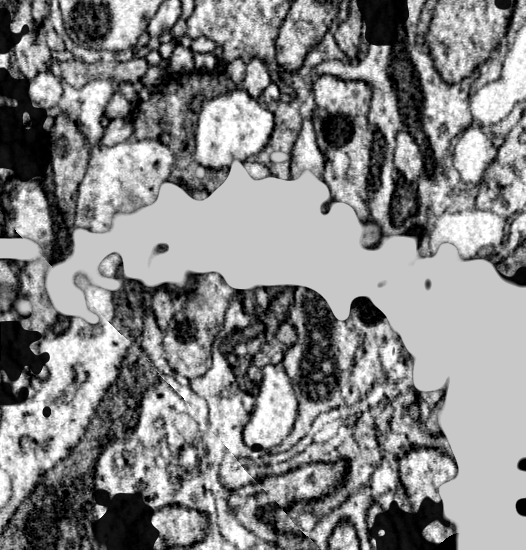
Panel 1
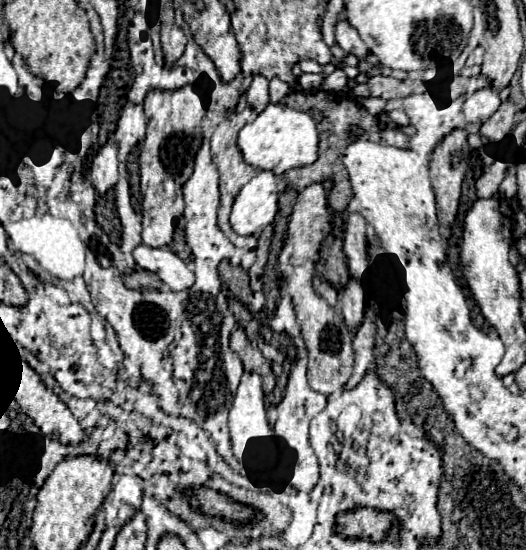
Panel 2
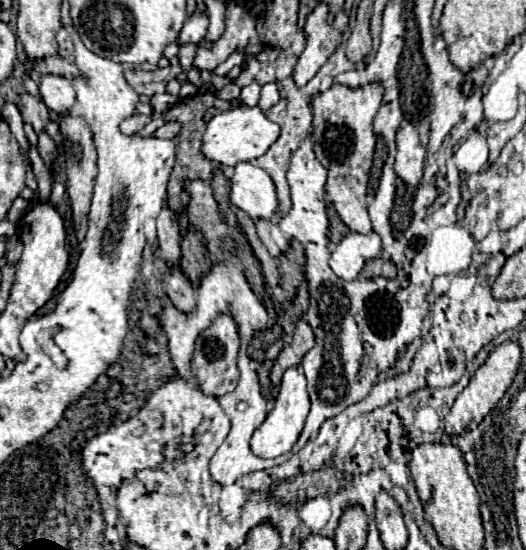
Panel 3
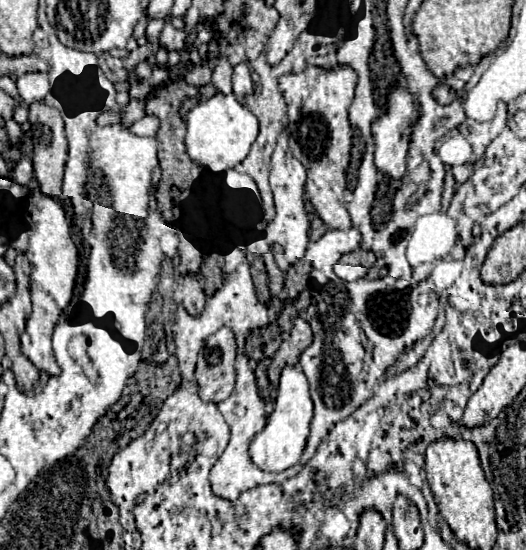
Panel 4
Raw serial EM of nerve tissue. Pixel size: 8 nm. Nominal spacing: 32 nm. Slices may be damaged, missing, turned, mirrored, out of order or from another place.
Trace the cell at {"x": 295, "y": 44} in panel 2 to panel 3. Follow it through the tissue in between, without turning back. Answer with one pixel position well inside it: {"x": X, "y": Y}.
{"x": 267, "y": 33}

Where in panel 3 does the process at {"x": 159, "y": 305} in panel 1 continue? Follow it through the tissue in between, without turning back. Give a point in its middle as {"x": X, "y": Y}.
{"x": 181, "y": 292}

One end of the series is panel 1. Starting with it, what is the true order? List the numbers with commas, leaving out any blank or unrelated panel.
1, 2, 3, 4

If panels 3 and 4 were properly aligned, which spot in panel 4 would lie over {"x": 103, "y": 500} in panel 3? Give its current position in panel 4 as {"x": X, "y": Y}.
{"x": 121, "y": 520}

